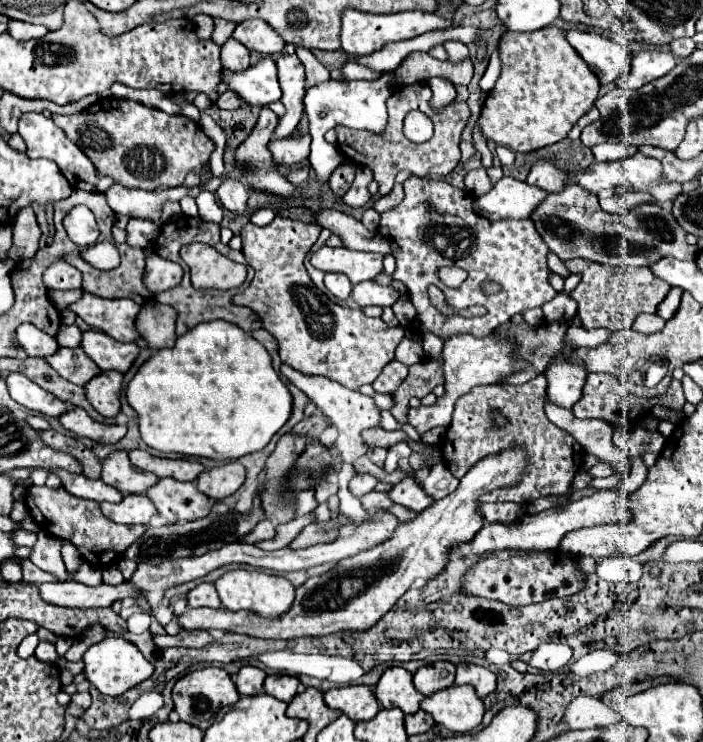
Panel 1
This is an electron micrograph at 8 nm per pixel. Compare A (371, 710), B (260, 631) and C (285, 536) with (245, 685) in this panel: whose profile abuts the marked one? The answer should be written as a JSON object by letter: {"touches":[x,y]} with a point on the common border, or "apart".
{"A":"apart","B":"apart","C":"apart"}

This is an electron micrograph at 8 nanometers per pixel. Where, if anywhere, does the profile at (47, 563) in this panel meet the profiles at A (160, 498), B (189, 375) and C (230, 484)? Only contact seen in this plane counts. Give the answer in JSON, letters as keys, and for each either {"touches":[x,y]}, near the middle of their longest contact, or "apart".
{"A":"apart","B":"apart","C":"apart"}

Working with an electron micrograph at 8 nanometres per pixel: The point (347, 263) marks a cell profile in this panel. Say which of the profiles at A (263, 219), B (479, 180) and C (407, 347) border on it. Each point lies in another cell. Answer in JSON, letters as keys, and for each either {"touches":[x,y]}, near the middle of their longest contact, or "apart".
{"A":"apart","B":"apart","C":"apart"}

